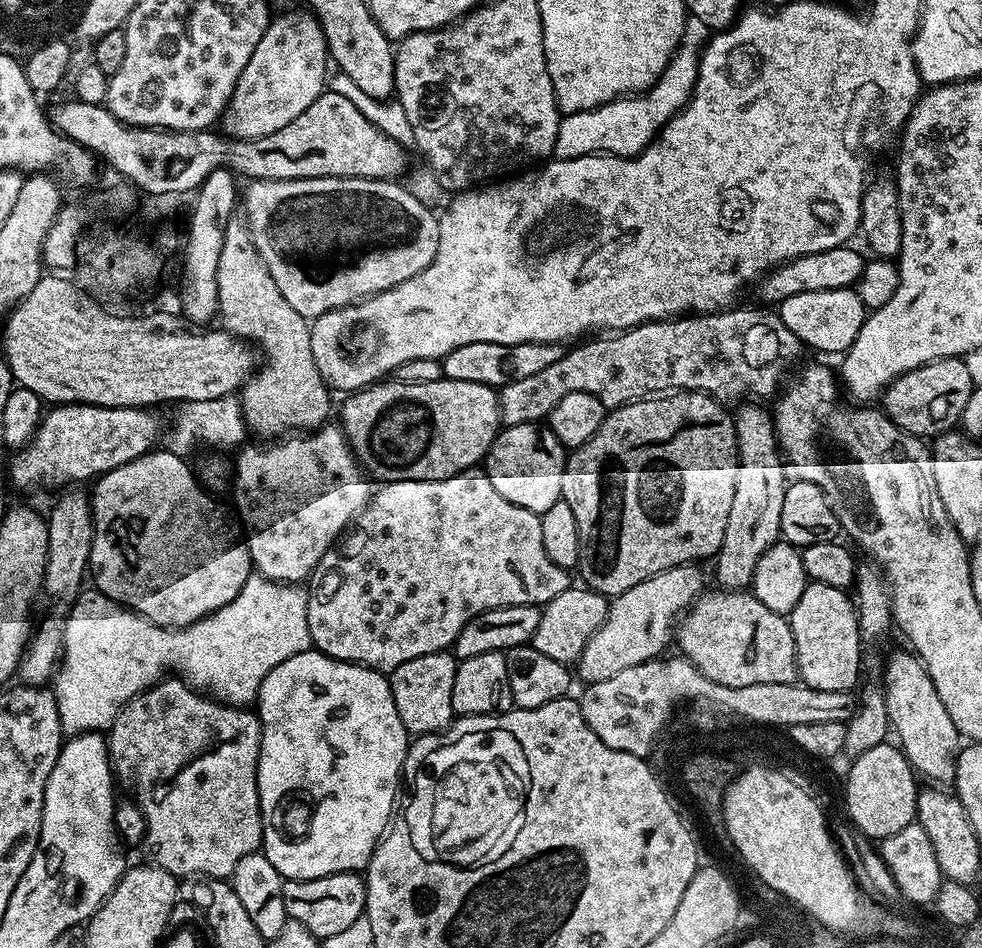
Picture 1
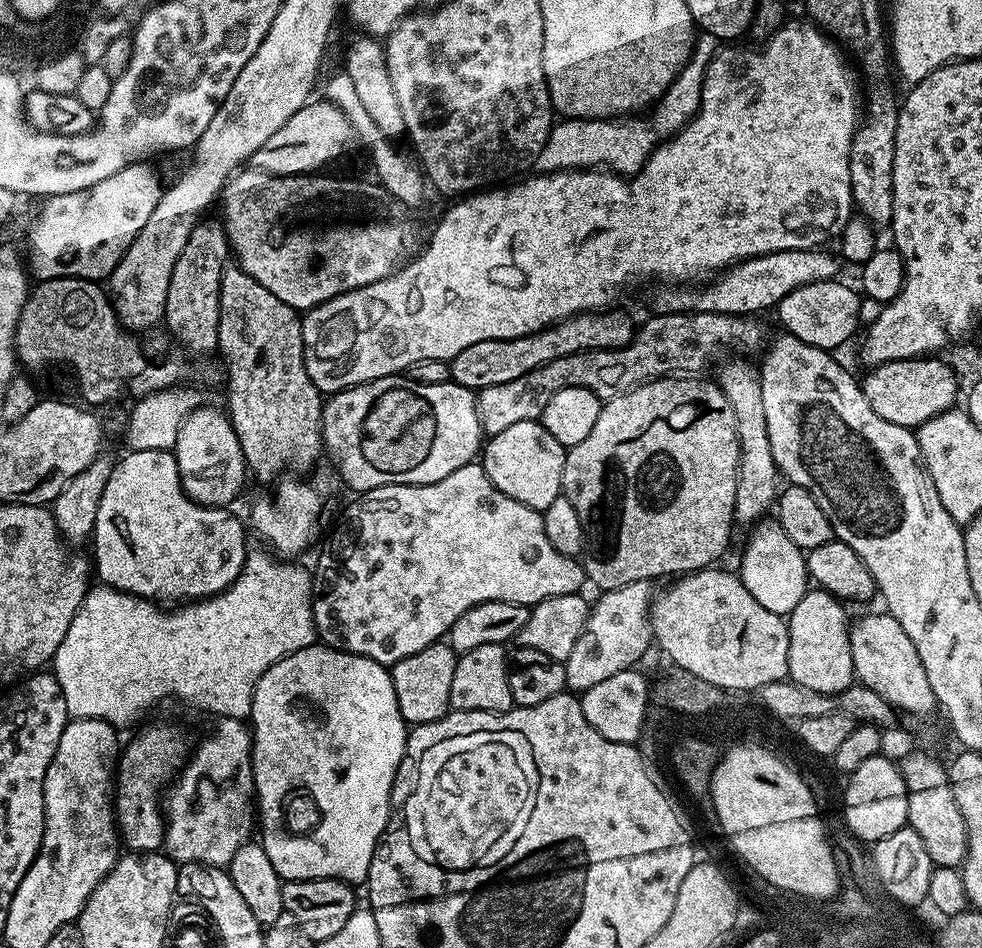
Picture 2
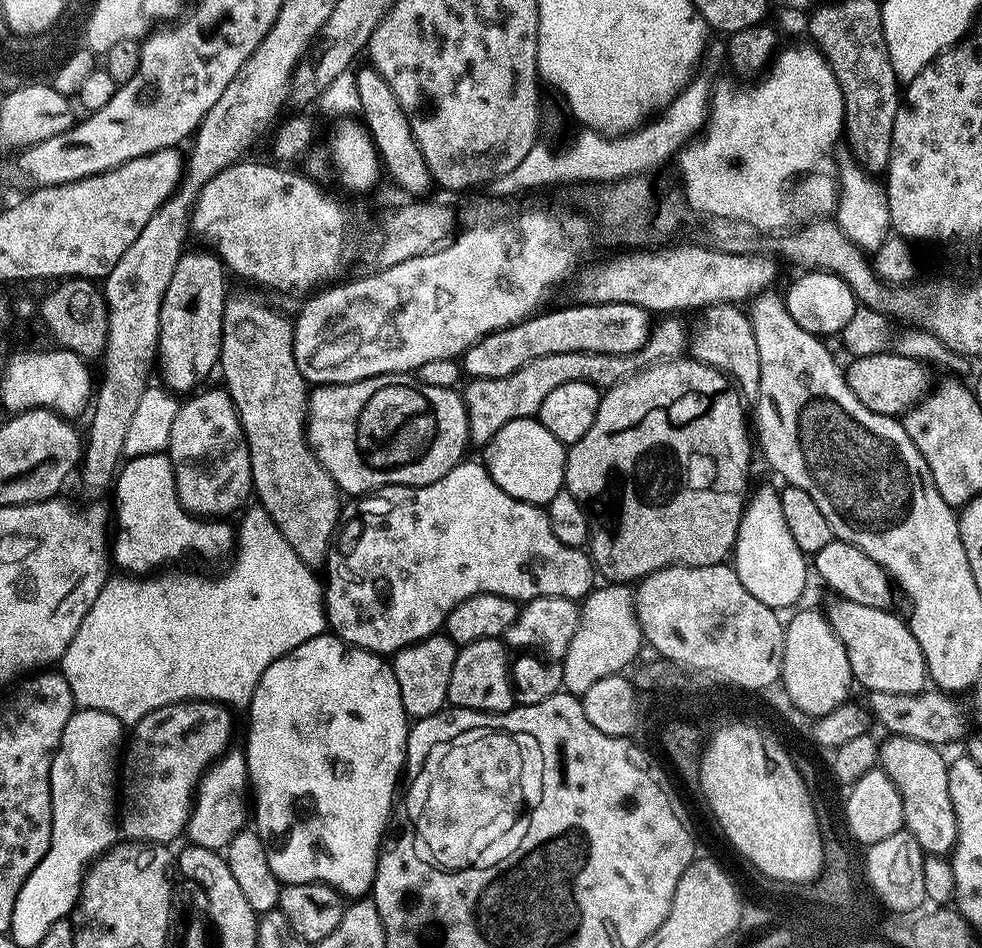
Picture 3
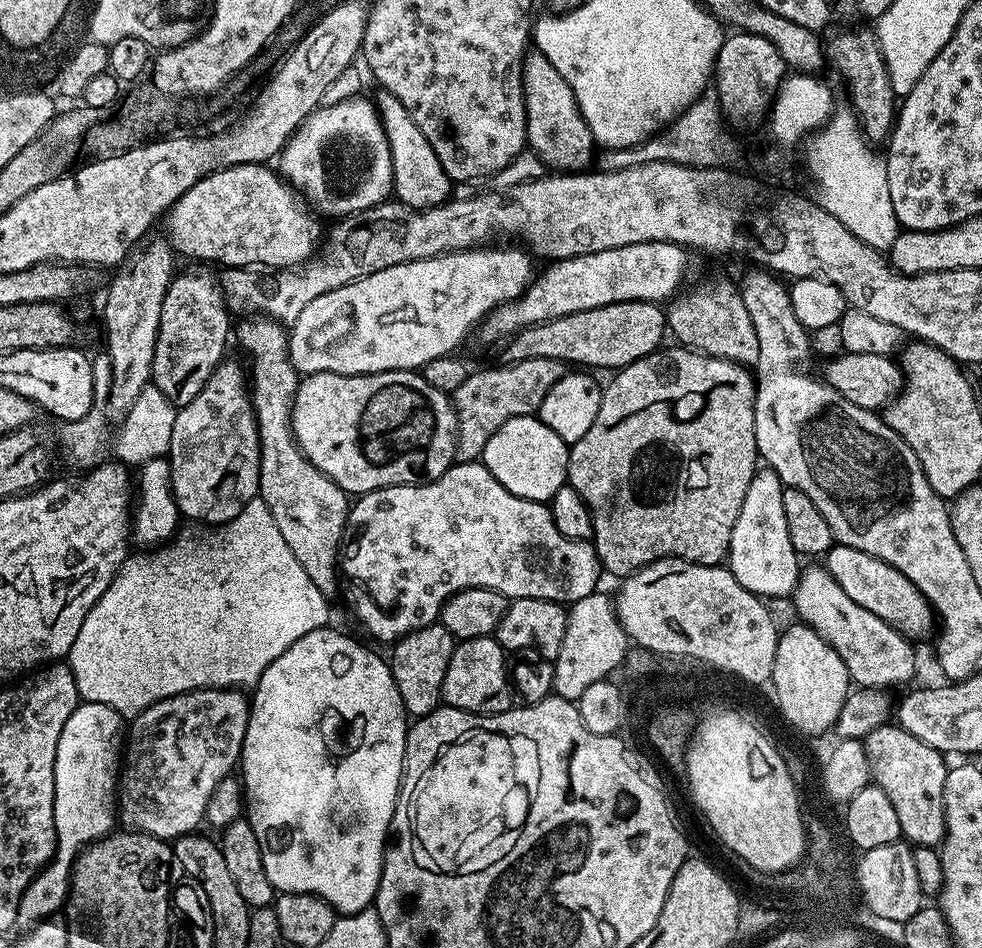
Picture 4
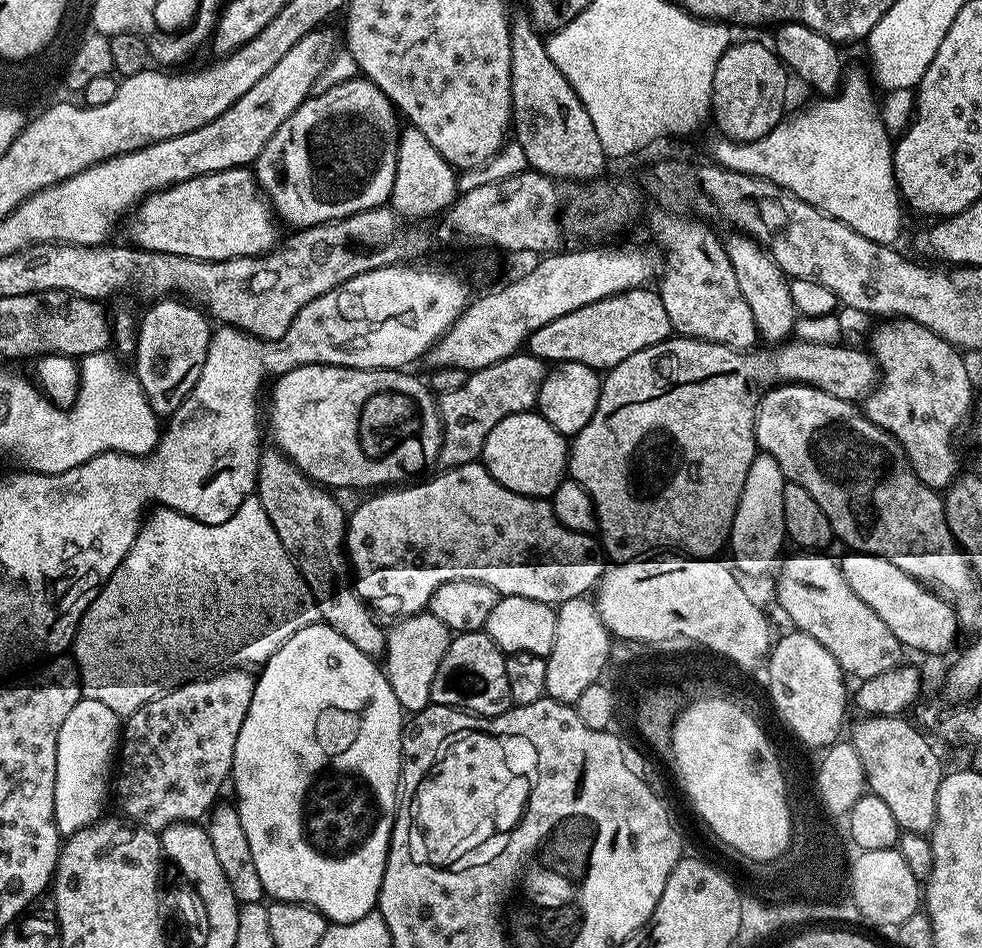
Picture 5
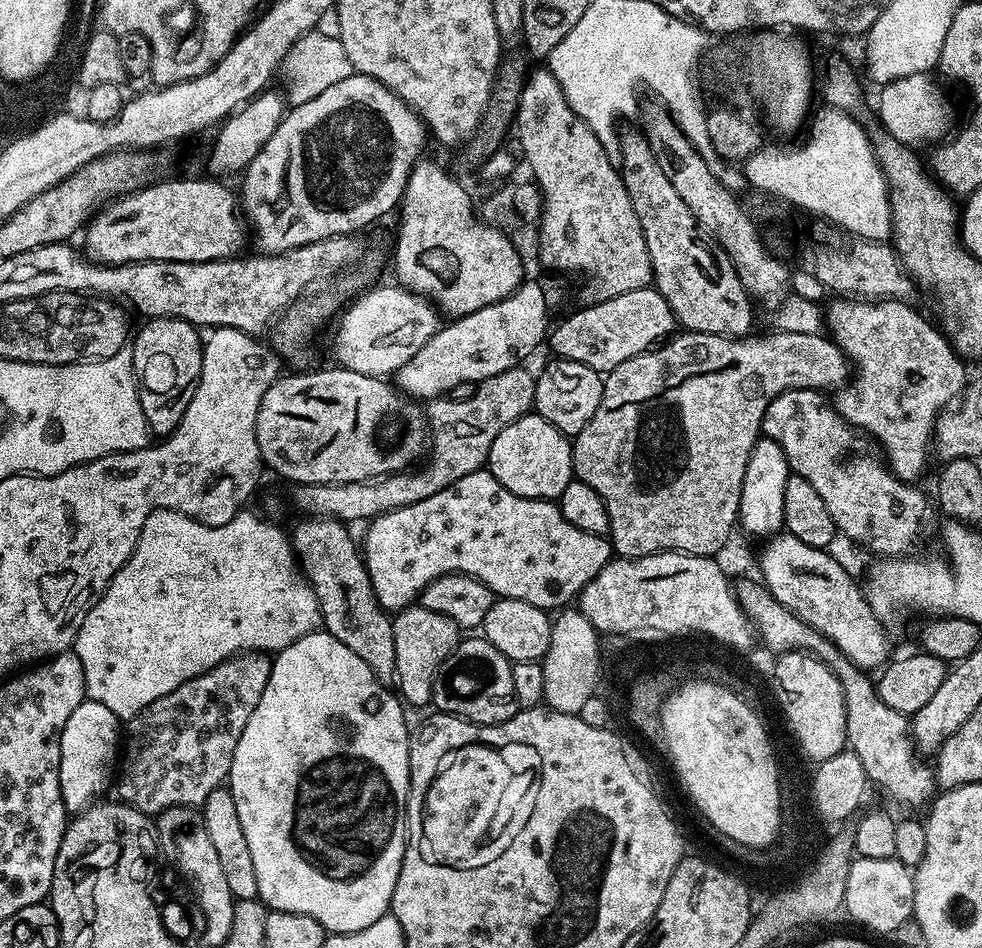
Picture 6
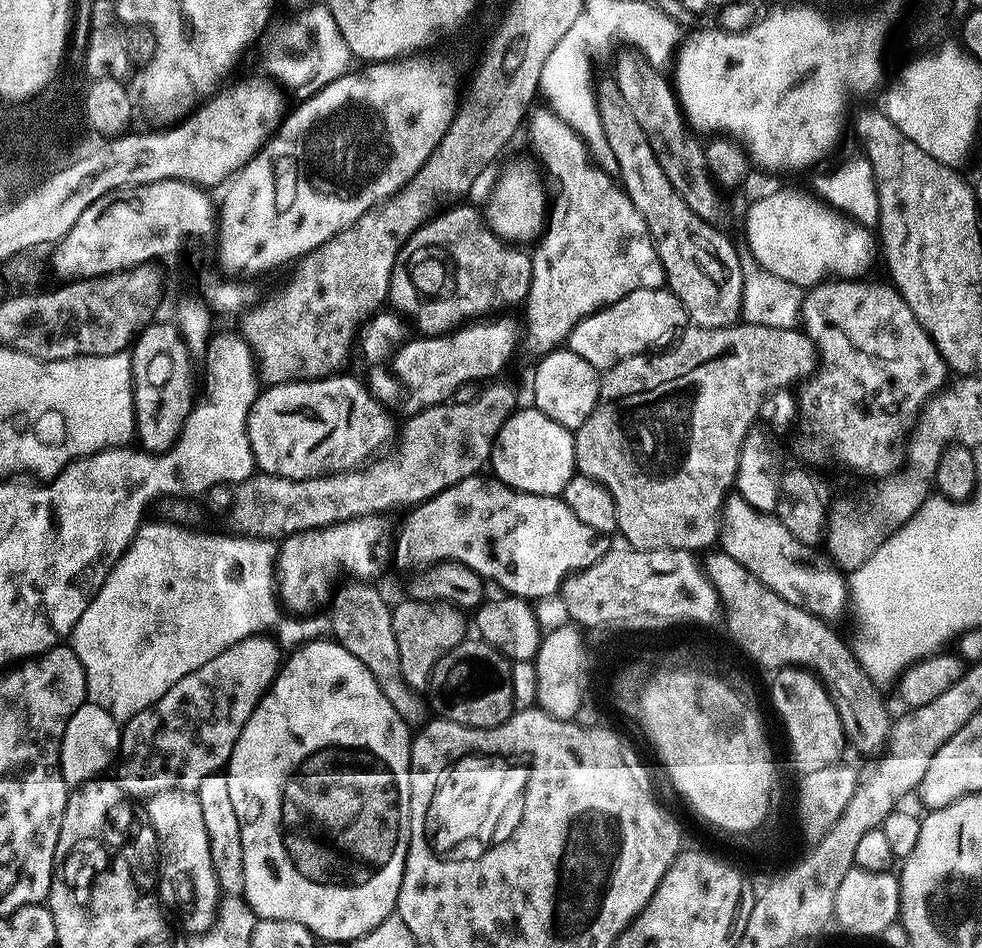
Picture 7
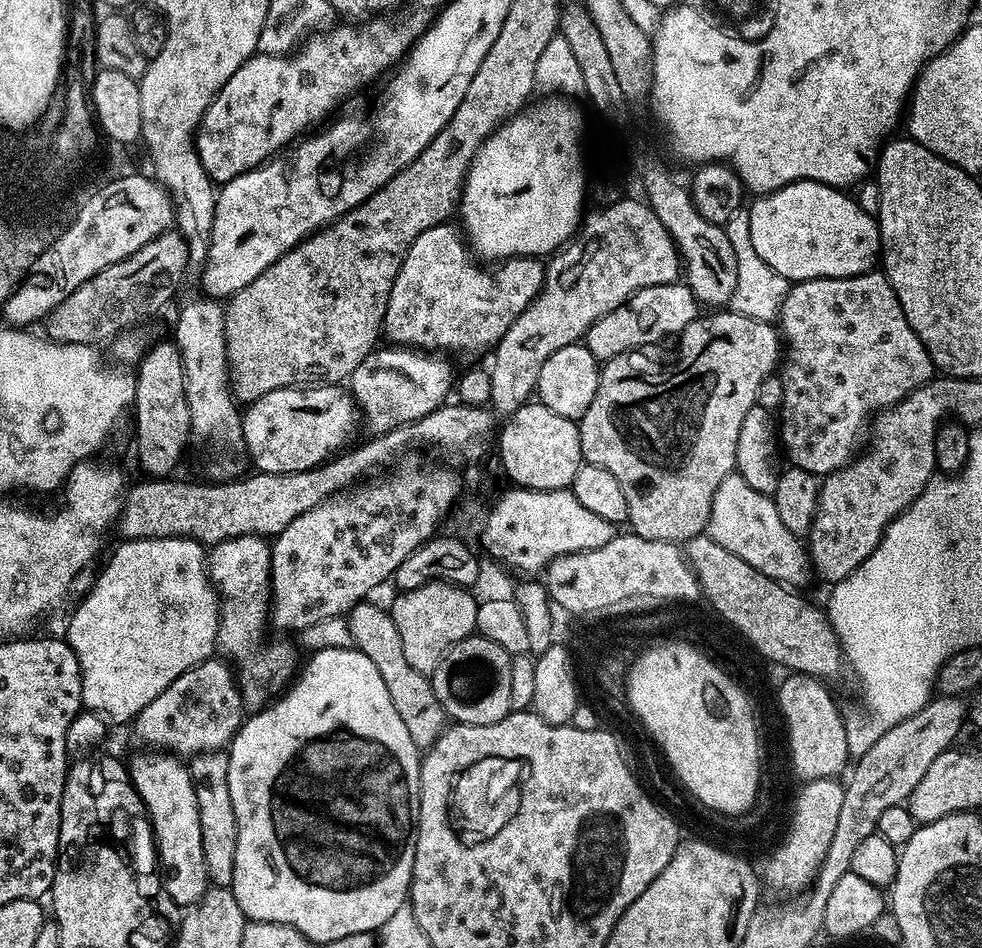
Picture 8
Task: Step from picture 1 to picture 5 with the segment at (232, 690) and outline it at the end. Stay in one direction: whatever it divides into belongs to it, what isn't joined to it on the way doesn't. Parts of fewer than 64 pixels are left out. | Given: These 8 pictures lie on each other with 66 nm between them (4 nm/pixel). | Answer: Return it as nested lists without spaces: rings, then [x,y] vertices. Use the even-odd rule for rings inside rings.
[[[255,494],[248,496],[246,502],[238,506],[238,510],[231,518],[221,524],[203,524],[186,514],[175,512],[173,508],[160,506],[143,521],[134,546],[130,546],[126,558],[105,582],[104,589],[94,598],[94,602],[80,619],[80,625],[76,627],[74,659],[76,668],[80,672],[80,691],[87,699],[102,702],[105,706],[110,706],[114,714],[127,718],[134,715],[142,705],[150,703],[151,700],[181,684],[201,680],[225,669],[252,666],[250,664],[263,665],[264,661],[269,660],[289,638],[298,634],[298,630],[315,624],[320,619],[320,607],[316,604],[314,594],[302,578],[286,546],[282,546],[282,538],[278,538],[278,530],[274,530],[270,518],[266,518],[266,510],[262,510],[259,496]]]

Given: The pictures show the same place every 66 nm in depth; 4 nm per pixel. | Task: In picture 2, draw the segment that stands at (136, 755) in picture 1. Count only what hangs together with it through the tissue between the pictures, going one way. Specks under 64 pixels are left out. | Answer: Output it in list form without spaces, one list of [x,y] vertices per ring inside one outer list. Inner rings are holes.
[[[229,716],[217,719],[216,725],[212,728],[212,733],[201,742],[196,748],[196,753],[191,753],[190,759],[183,765],[182,771],[175,777],[176,785],[172,788],[172,793],[168,796],[168,806],[166,802],[166,823],[164,825],[163,851],[176,861],[177,865],[182,864],[214,864],[217,866],[227,866],[238,854],[238,850],[243,844],[249,843],[254,836],[254,801],[256,800],[256,783],[252,777],[252,733],[249,725],[242,720],[235,720]]]

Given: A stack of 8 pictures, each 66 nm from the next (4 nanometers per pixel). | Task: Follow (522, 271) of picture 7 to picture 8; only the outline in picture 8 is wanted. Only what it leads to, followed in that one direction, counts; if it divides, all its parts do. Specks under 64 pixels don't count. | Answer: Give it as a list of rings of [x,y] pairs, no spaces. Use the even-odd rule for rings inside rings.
[[[445,222],[427,228],[406,250],[382,325],[383,335],[389,336],[393,345],[429,354],[461,352],[464,356],[495,349],[544,285],[543,259],[513,256],[499,261],[498,266],[485,266],[470,251],[461,229],[453,224]]]

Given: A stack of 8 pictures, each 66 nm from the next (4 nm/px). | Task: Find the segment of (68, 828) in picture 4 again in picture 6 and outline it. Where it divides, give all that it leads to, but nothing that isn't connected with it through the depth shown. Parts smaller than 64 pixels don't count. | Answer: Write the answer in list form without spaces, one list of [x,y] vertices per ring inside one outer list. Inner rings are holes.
[[[86,698],[78,706],[78,710],[74,710],[70,718],[66,718],[60,739],[60,789],[66,811],[79,814],[93,807],[103,797],[100,795],[107,790],[108,783],[113,783],[121,744],[122,722],[114,714],[114,710],[102,706],[102,702]]]

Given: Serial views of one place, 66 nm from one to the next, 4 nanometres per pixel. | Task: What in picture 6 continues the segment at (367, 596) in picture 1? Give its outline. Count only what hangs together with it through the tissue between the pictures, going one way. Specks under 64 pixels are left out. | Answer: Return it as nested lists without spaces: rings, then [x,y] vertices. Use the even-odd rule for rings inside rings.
[[[487,470],[466,474],[466,478],[458,478],[458,482],[438,490],[438,494],[430,494],[430,498],[422,498],[422,502],[414,502],[410,506],[402,506],[389,512],[382,512],[367,525],[367,528],[368,533],[364,536],[364,544],[362,540],[364,569],[368,572],[368,578],[372,583],[372,592],[376,595],[376,601],[385,610],[399,610],[409,607],[431,580],[437,580],[439,576],[453,574],[472,576],[475,580],[480,580],[485,584],[497,597],[505,600],[521,600],[522,602],[530,602],[534,606],[545,610],[553,610],[552,608],[560,610],[571,605],[579,597],[581,590],[608,565],[608,561],[613,559],[614,556],[608,536],[586,534],[586,530],[578,530],[578,526],[566,522],[566,518],[560,512],[559,503],[551,500],[535,500],[534,498],[514,494],[510,490],[506,490],[506,486],[502,486],[498,482],[498,478],[494,478],[494,474]]]

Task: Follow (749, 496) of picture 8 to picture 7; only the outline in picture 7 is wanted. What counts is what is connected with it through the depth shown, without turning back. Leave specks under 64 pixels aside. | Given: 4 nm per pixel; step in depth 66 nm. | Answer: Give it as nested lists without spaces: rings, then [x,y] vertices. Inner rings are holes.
[[[739,494],[729,495],[720,513],[719,547],[734,558],[754,578],[774,590],[786,602],[806,610],[819,620],[836,622],[849,607],[848,582],[845,573],[832,563],[823,551],[813,545],[798,542],[775,515],[760,512]],[[820,551],[820,552],[816,552]]]

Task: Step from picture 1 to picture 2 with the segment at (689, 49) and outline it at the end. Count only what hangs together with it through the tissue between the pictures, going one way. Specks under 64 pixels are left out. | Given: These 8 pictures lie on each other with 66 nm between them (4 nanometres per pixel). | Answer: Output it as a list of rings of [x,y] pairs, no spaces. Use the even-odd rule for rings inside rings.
[[[701,31],[692,45],[688,61],[682,66],[672,85],[661,94],[655,104],[651,105],[650,111],[644,114],[649,116],[606,120],[564,118],[553,123],[552,129],[548,131],[548,136],[544,140],[544,145],[534,157],[535,171],[542,173],[596,170],[603,166],[625,178],[639,172],[646,161],[652,157],[654,149],[675,136],[700,109],[704,75],[708,69],[708,63],[712,61],[717,51],[716,36]]]

